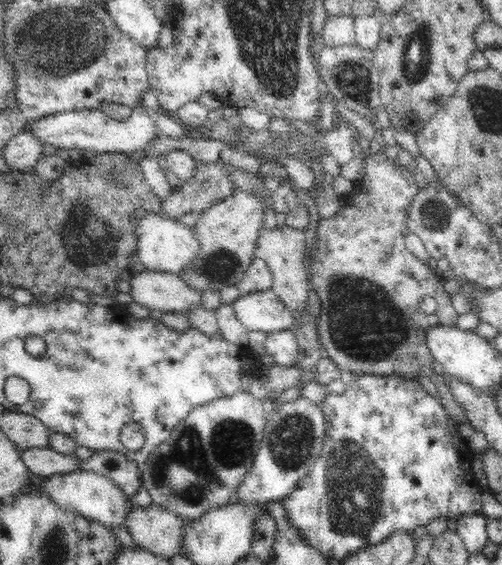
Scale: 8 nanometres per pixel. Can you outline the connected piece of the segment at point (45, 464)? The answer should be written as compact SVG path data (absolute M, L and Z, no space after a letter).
M27 448L20 452L23 463L33 475L47 477L47 475L66 474L80 469L80 463L75 453L63 455L51 448Z

